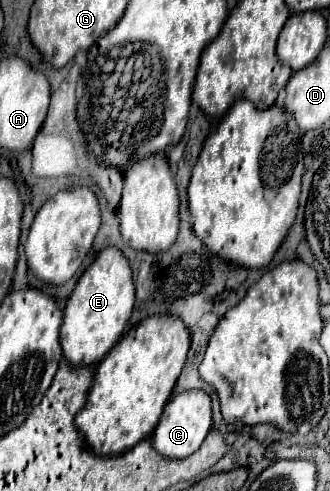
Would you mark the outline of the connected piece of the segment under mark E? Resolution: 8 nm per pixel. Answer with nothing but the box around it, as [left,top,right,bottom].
[61,246,135,366]

